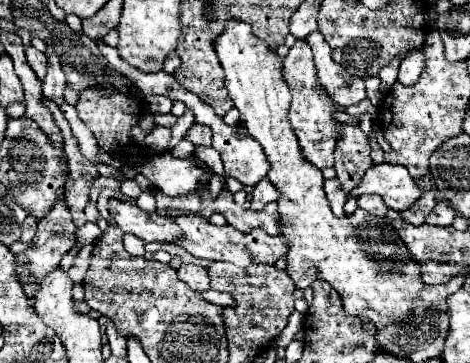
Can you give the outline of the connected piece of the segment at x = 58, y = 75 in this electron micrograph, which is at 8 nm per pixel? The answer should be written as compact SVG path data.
M50 46L46 48L46 56L48 56L48 74L46 74L46 78L42 80L42 94L44 94L48 100L52 100L52 102L62 104L62 102L64 102L62 92L64 92L64 88L66 88L64 70L62 70L62 66L60 66L60 62L58 62L56 52L54 52Z

